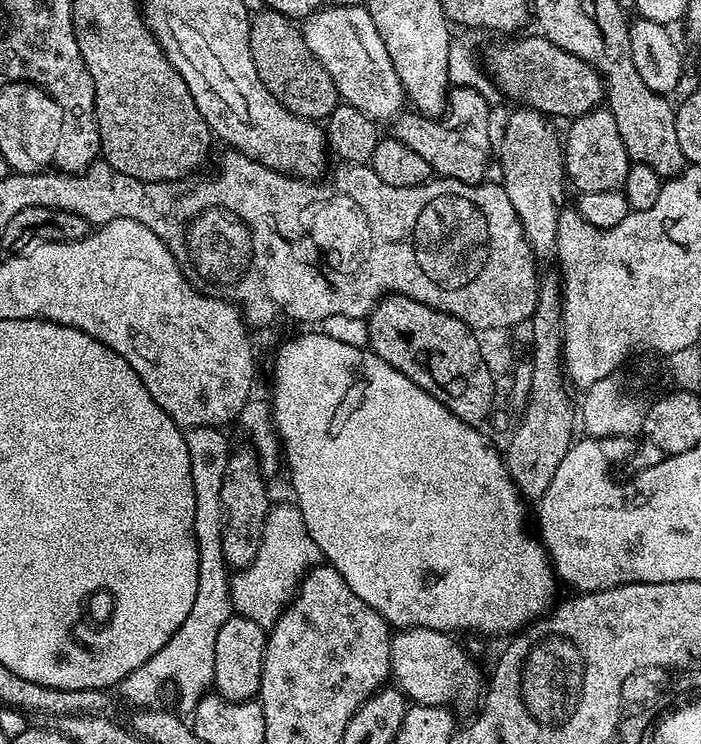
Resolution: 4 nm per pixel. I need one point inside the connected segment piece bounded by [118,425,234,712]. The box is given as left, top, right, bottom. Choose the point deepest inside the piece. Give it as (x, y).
(187, 659)

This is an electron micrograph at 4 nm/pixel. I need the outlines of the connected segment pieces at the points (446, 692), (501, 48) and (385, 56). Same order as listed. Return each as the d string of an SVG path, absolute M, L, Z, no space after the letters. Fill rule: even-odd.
M401 628L390 639L390 676L412 704L468 708L482 696L480 668L456 645L457 637L429 628Z
M533 34L525 40L512 38L509 44L492 44L482 56L482 64L505 97L518 101L548 118L575 118L592 112L605 99L606 89L600 71L554 46L545 36Z
M333 4L320 9L305 19L302 31L308 48L326 68L345 103L377 122L395 119L403 111L406 104L404 87L365 5Z

